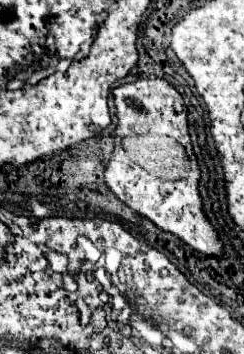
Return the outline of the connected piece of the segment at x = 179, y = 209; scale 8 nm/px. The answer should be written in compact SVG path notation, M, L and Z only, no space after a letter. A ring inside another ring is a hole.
M157 76L123 84L115 88L113 94L119 124L115 130L115 152L105 168L105 182L111 192L161 230L179 236L193 250L223 258L223 242L201 204L201 170L191 152L183 96L165 78ZM177 138L181 138L181 142ZM183 150L189 160L183 158Z

